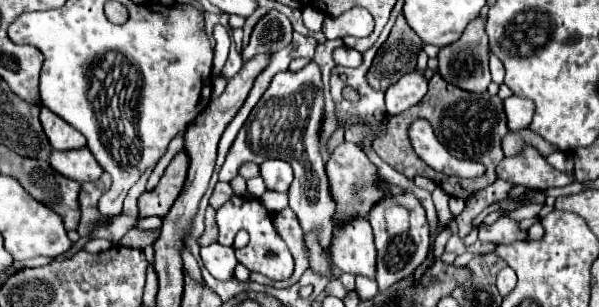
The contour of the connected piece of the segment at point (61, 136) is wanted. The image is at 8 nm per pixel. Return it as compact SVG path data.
M42 107L40 111L40 123L44 127L44 133L48 135L54 149L80 149L86 147L86 137L80 131L74 131L62 117L52 113L48 107Z

